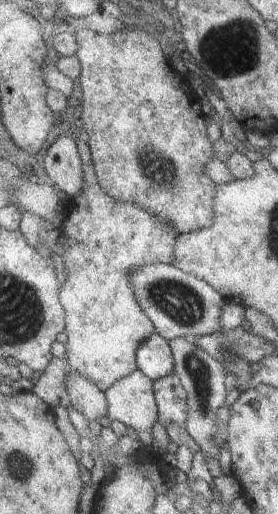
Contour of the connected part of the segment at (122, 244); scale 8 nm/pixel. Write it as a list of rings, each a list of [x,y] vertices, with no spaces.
[[[77,139],[77,144],[82,158],[86,185],[82,193],[74,198],[76,208],[73,208],[72,213],[67,214],[67,219],[64,220],[61,228],[62,235],[65,235],[67,239],[67,252],[63,256],[67,279],[64,282],[64,290],[60,294],[67,316],[66,353],[64,360],[55,358],[51,362],[45,374],[40,376],[31,390],[51,406],[64,406],[65,408],[71,403],[68,395],[70,375],[78,373],[92,380],[106,393],[115,383],[138,370],[137,352],[141,344],[156,333],[156,328],[137,302],[129,275],[133,270],[149,266],[149,264],[174,265],[178,239],[171,222],[163,222],[159,216],[141,208],[141,204],[116,201],[108,192],[105,192],[96,176],[90,146],[81,139]]]

